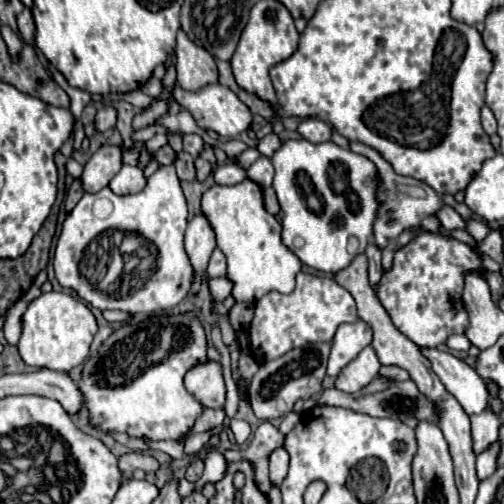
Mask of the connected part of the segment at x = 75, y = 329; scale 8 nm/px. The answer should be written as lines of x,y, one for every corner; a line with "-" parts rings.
48,292
30,302
22,316
22,338
18,342
20,356
34,368
72,370
88,358
90,344
98,324
90,308
64,292

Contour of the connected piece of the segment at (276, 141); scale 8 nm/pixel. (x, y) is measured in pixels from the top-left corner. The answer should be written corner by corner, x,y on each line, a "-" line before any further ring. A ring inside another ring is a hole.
274,132
266,134
266,136
258,142
258,152
260,152
262,156
268,156
268,158
272,158
272,154
274,154
278,148
280,148
280,138
278,138

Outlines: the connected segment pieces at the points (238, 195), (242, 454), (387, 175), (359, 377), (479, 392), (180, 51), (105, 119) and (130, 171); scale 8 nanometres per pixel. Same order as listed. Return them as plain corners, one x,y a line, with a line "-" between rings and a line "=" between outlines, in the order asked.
250,178
234,184
234,186
212,186
202,194
202,214
208,218
210,226
216,232
218,248
224,252
228,260
228,280
232,286
232,296
238,304
242,302
256,302
264,294
278,290
282,294
290,294
294,290
294,278
302,268
302,262
294,252
290,252
282,244
282,224
264,208
262,188
260,184
252,182
=
262,422
252,438
252,442
246,448
238,450
236,456
236,448
232,448
230,452
224,450
222,456
228,462
236,462
236,460
250,460
254,464
254,472
256,472
256,484
258,488
266,494
270,490
270,478
268,478
268,456
274,448
282,446
284,442
284,434
274,428
270,422
=
352,142
352,144
350,144
350,150
356,152
356,154
364,154
364,156
370,158
370,160
376,164
376,168
378,168
378,178
380,178
380,194
378,194
378,198
380,198
380,210
378,210
378,218
376,218
376,224
374,224
374,242
376,242
380,248
384,248
390,238
398,238
400,232
406,230
406,228
410,228
410,226
420,226
420,230
438,232
440,222
434,218
434,214
436,214
444,204
442,204
440,196
438,196
428,184
424,184
424,182
420,182
420,180
416,180
416,178
408,178
408,176
396,174
396,172
392,170
390,162
384,160
384,156
382,156
378,150
374,150
374,148
370,148
370,146
362,144
362,142
=
368,346
346,368
342,368
342,372
336,376
334,388
346,394
356,394
376,378
378,368
380,368
380,362
374,350
=
420,348
420,352
430,360
434,374
440,378
446,392
460,402
466,414
478,414
488,406
496,412
502,410
502,402
488,398
484,380
464,360
436,348
=
180,30
176,44
176,70
178,70
178,86
190,92
198,92
208,84
218,82
218,68
214,58
200,46
188,40
188,36
=
110,106
100,108
94,122
96,122
96,132
104,132
108,128
114,128
114,124
116,124
116,110
110,108
=
124,164
122,170
112,178
112,182
108,186
116,194
136,194
136,192
144,190
144,186
146,186
144,170
140,166

